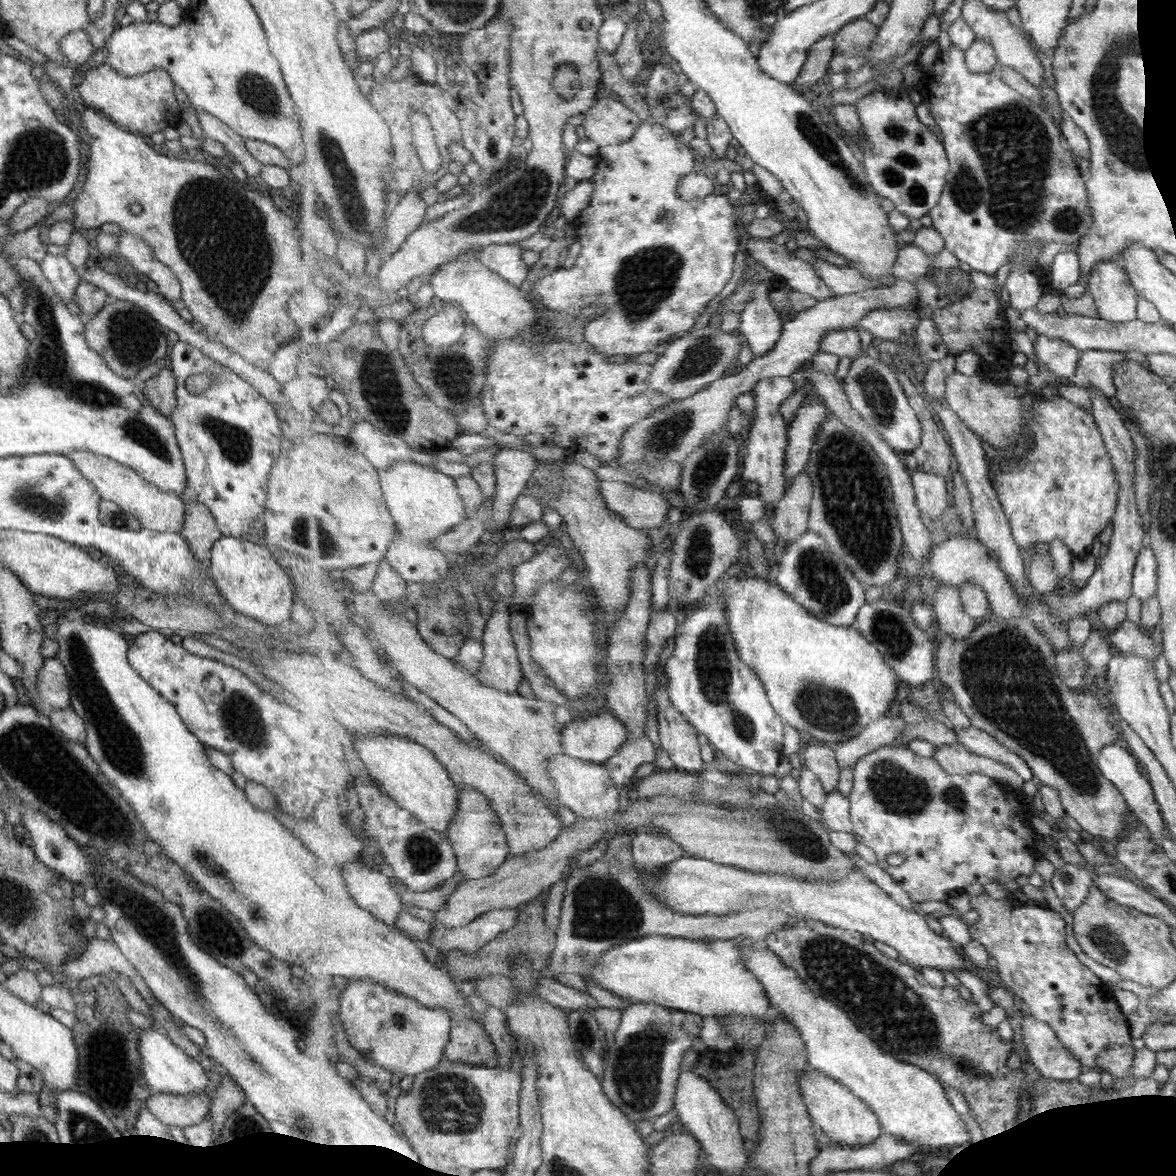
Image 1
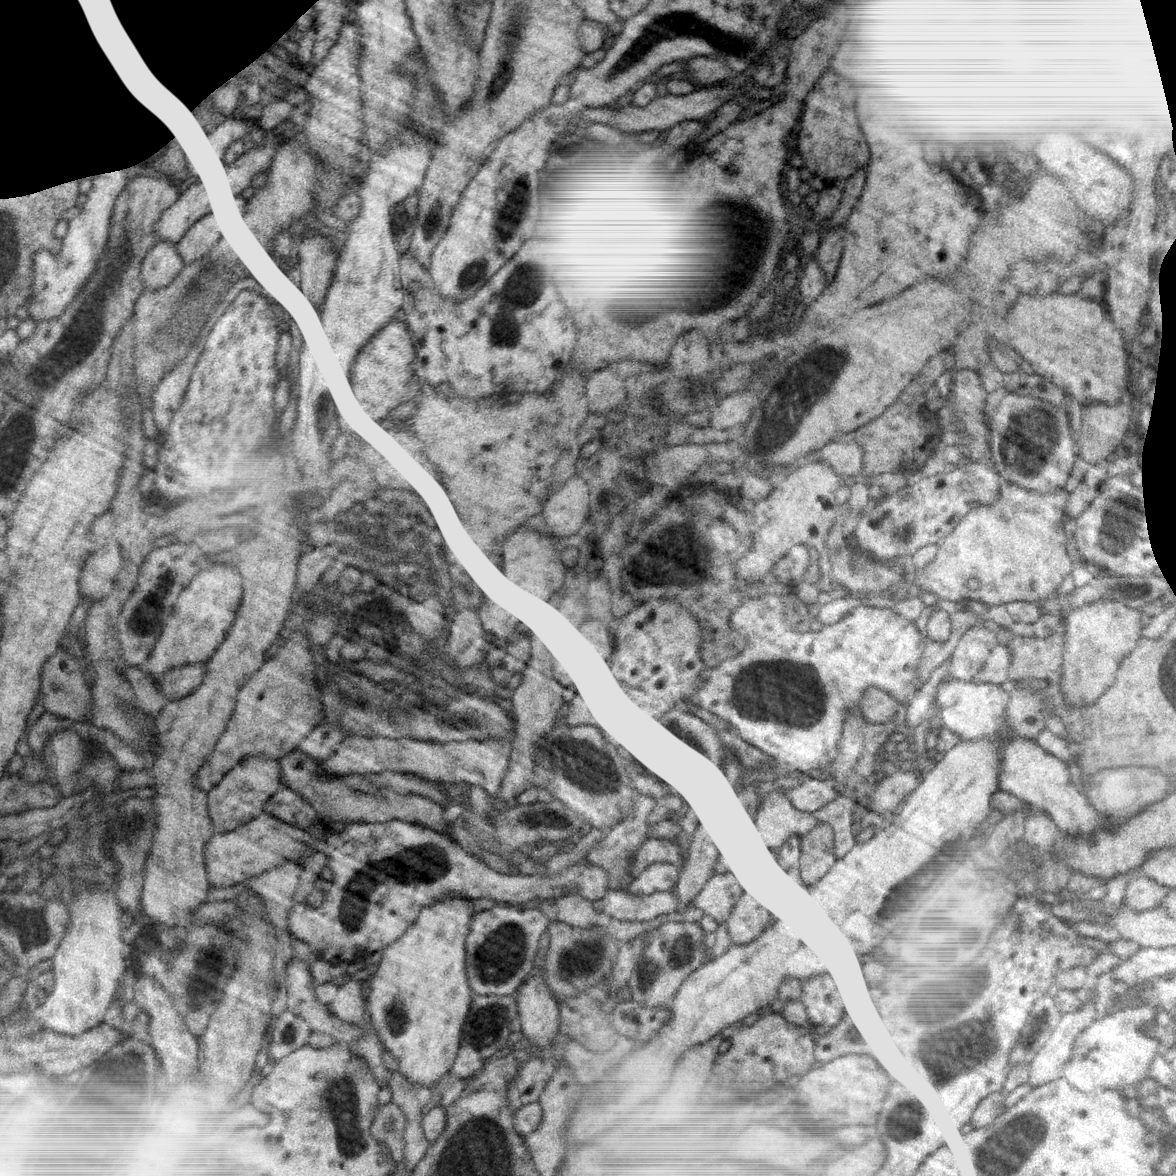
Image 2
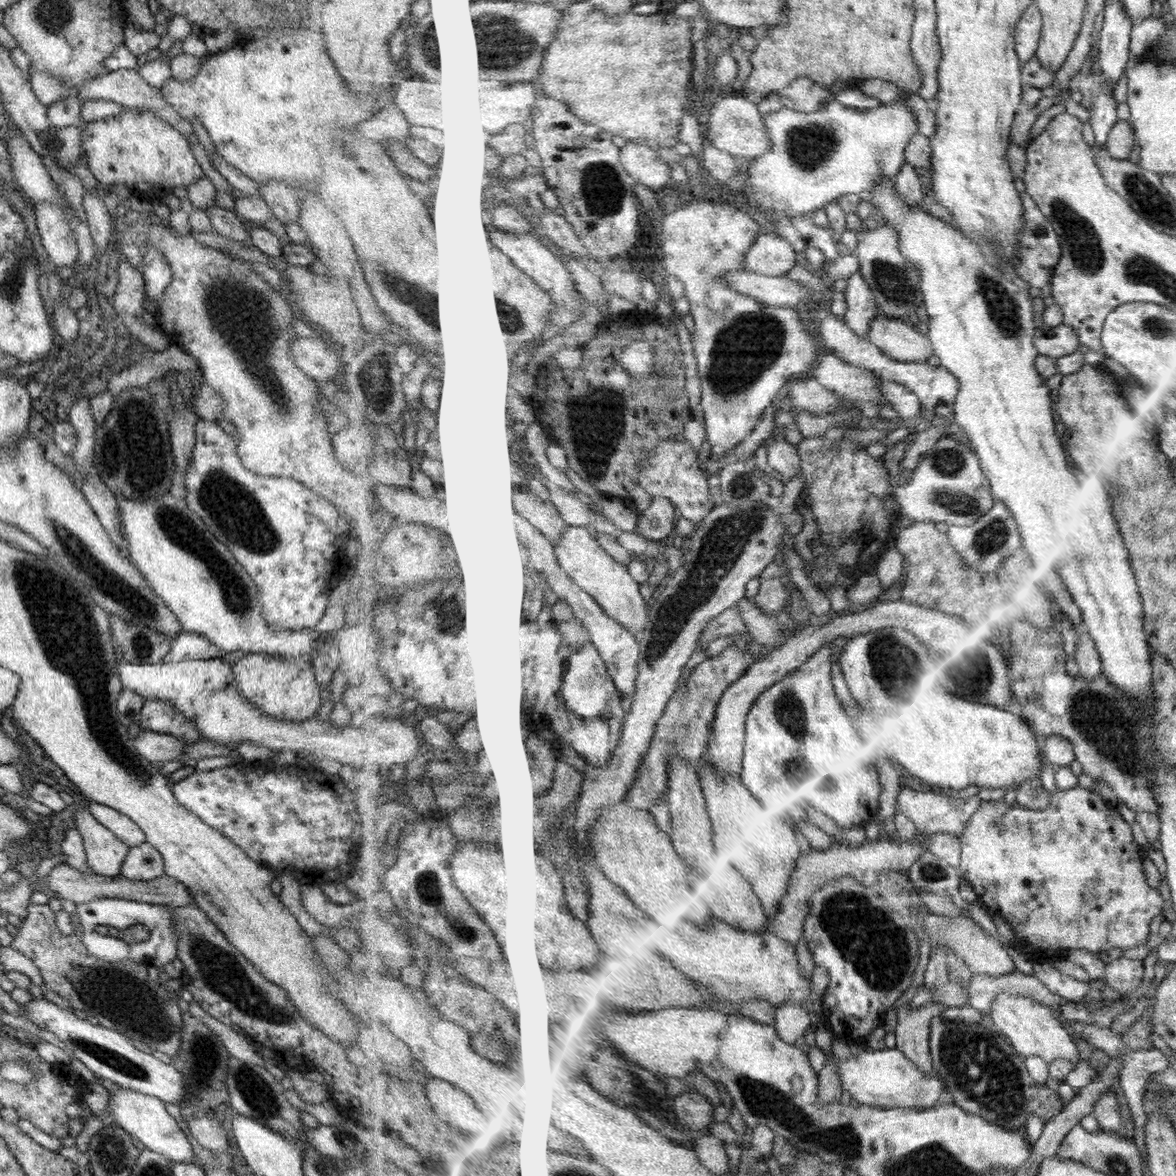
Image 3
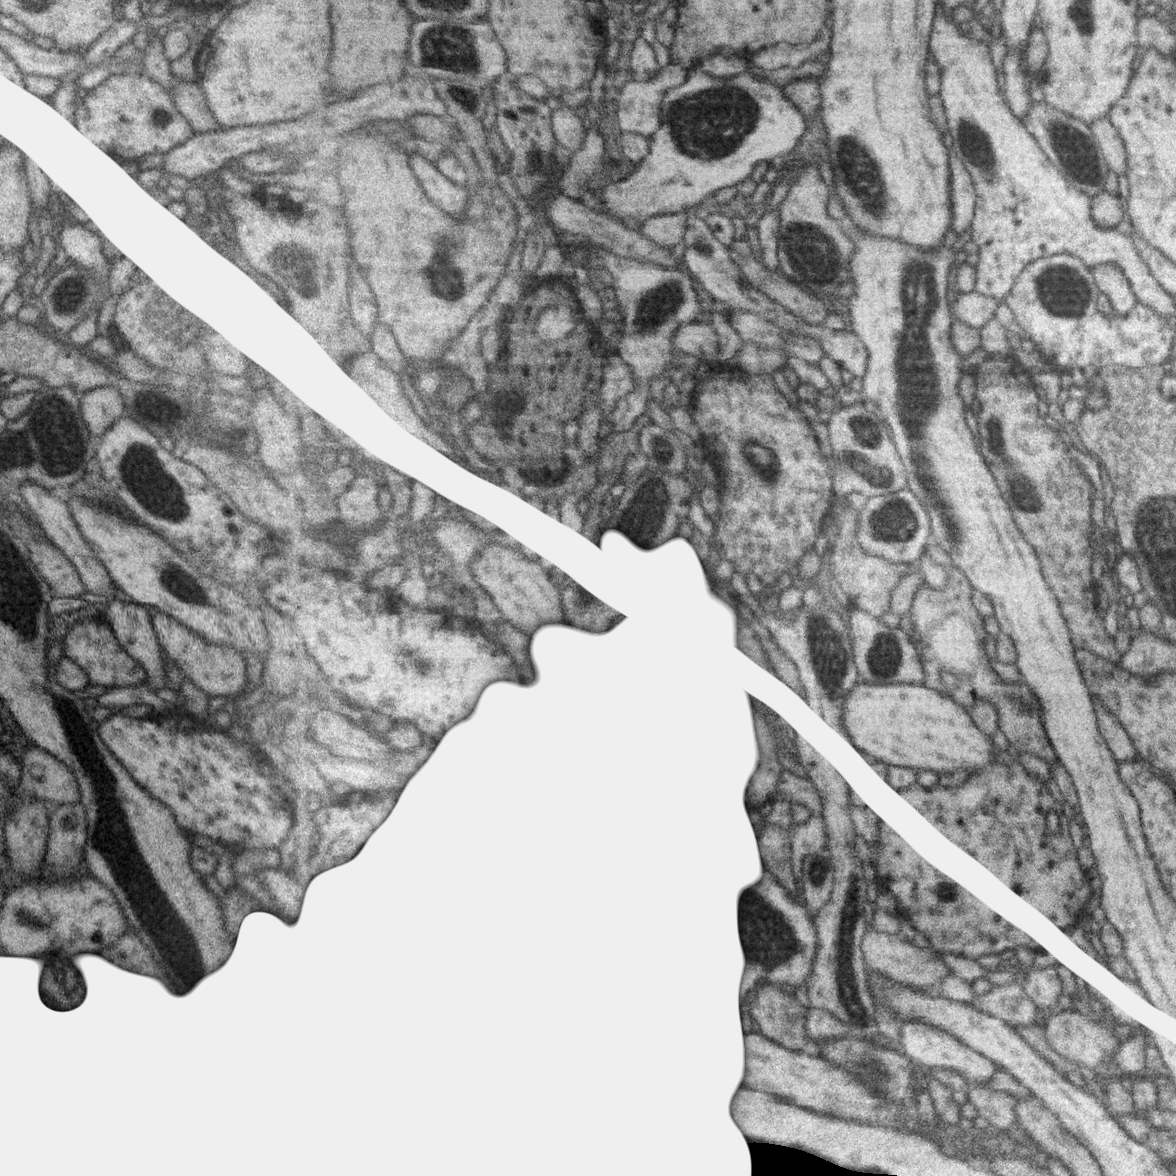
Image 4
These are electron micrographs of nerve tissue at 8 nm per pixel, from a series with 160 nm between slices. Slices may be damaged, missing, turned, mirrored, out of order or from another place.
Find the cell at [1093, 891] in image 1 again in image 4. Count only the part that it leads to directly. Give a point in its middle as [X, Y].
[1076, 1038]

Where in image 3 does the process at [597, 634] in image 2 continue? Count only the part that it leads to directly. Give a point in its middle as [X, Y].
[658, 522]

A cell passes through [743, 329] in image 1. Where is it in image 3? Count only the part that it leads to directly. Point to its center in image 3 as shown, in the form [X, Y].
[862, 306]

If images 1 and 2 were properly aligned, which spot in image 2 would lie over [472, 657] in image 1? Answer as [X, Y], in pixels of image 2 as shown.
[354, 629]

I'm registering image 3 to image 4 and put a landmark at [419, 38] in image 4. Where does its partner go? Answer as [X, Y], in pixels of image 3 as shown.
[419, 97]

